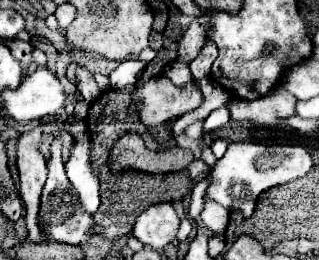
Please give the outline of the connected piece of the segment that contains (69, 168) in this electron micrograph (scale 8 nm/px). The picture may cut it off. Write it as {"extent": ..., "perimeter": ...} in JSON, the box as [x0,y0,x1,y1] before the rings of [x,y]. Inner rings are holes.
{"extent":[66,136,100,216],"perimeter":[[[86,136],[82,142],[74,142],[70,150],[70,160],[66,162],[66,174],[72,188],[78,194],[80,206],[86,214],[94,216],[100,206],[98,194],[98,176],[90,166],[90,138]]]}

